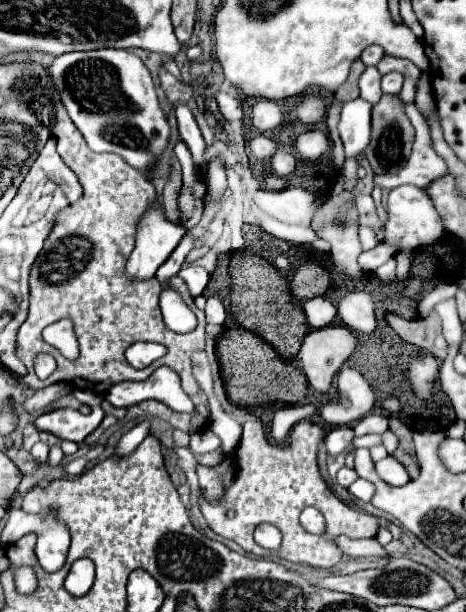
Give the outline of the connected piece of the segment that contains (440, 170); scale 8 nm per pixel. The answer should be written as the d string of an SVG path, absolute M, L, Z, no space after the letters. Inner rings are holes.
M403 102L403 110L407 112L407 118L415 126L417 138L413 144L413 152L403 170L399 170L399 174L375 176L375 186L379 186L381 190L393 190L401 184L417 184L425 188L447 174L445 162L437 158L435 150L431 150L431 136L427 134L425 120L423 116L419 116L421 112L417 110L417 106L413 102Z

